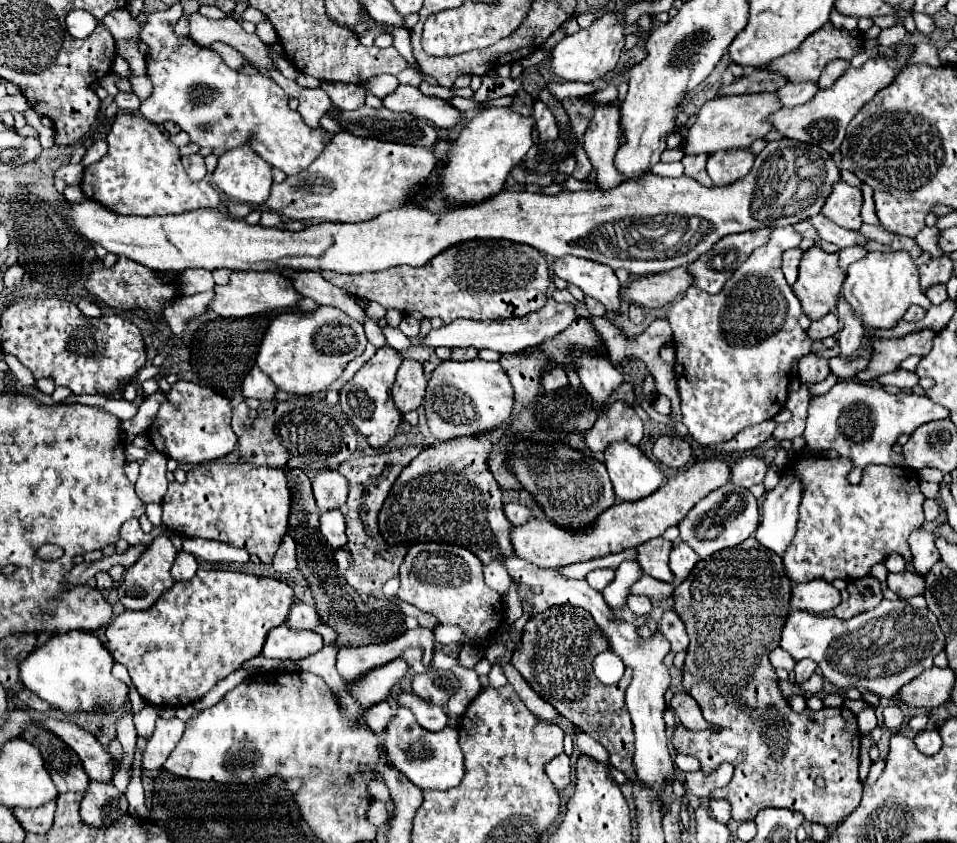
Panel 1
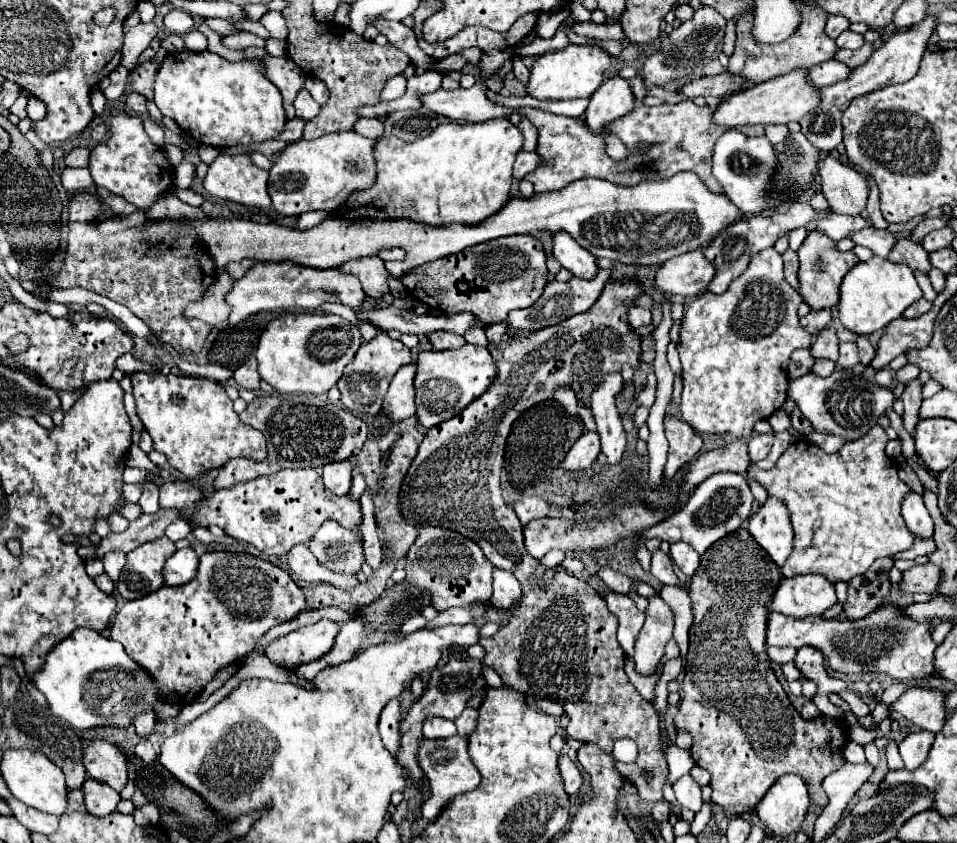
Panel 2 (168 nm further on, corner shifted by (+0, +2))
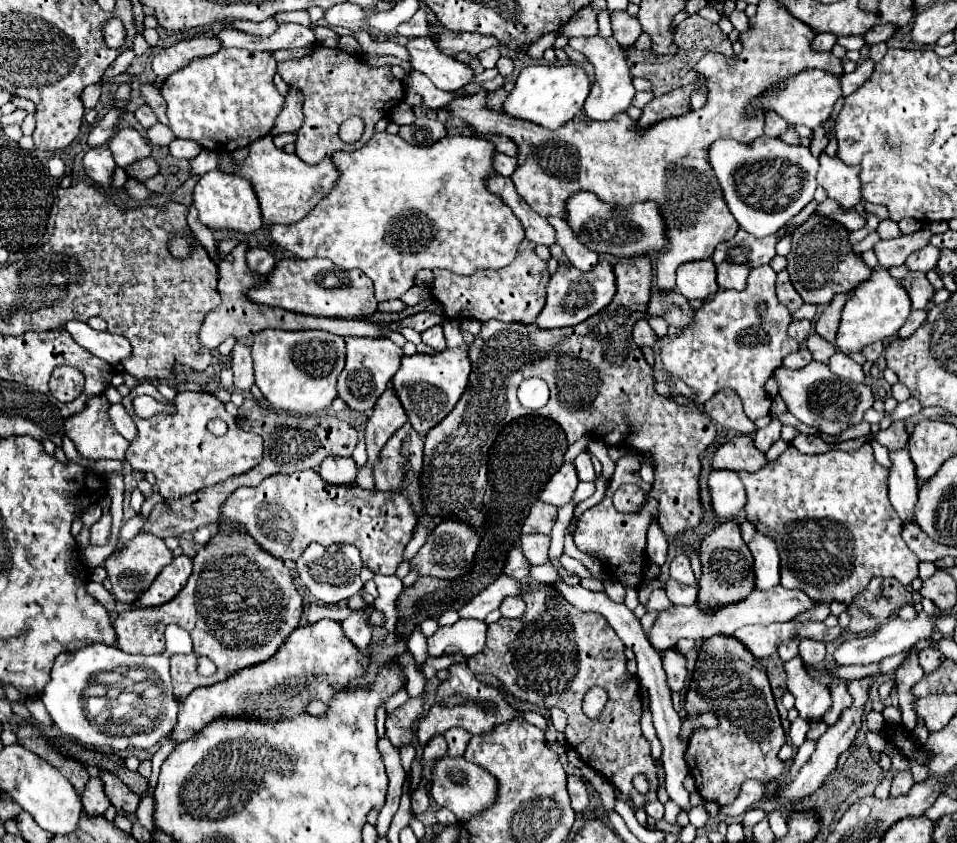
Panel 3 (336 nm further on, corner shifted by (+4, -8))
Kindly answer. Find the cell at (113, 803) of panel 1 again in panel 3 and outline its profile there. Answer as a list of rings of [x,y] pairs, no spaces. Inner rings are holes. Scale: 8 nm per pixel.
[[[92,777],[82,793],[82,805],[84,805],[84,811],[86,815],[94,817],[94,815],[104,815],[104,811],[110,807],[110,801],[104,793],[104,787],[102,787],[102,781],[98,777]]]

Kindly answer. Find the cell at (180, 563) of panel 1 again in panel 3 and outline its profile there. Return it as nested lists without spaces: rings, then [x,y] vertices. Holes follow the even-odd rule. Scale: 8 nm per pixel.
[[[186,555],[174,557],[172,563],[160,571],[158,579],[154,579],[150,589],[138,599],[136,605],[156,607],[170,601],[186,585],[190,575],[192,575],[192,559],[188,559]]]

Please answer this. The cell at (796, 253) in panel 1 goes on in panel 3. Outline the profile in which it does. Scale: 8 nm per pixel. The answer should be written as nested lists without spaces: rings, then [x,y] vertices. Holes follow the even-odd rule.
[[[780,271],[778,273],[778,281],[776,281],[776,295],[780,299],[780,303],[784,303],[790,313],[796,313],[800,307],[802,307],[802,297],[796,293],[796,289],[792,287],[790,283],[790,277],[788,277],[788,271]]]

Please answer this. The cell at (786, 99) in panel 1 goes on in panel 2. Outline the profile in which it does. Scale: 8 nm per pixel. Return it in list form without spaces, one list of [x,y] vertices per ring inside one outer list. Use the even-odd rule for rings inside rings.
[[[826,61],[822,65],[814,65],[810,69],[810,81],[816,87],[826,87],[826,85],[834,85],[838,81],[848,79],[852,73],[852,69],[840,61]]]

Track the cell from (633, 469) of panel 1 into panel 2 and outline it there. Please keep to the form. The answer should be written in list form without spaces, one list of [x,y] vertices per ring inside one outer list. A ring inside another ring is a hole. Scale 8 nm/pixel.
[[[620,373],[606,375],[598,389],[592,393],[592,413],[598,425],[602,453],[608,457],[608,465],[620,463],[626,447],[626,433],[622,427],[622,419],[614,405],[616,393],[622,389]]]

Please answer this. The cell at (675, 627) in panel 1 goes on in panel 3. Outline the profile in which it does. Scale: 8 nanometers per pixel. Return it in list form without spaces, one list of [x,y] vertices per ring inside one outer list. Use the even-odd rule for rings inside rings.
[[[670,649],[666,653],[660,653],[662,657],[662,667],[666,671],[668,683],[672,691],[680,691],[684,687],[688,669],[686,669],[686,657],[682,653],[678,653],[676,649]]]

